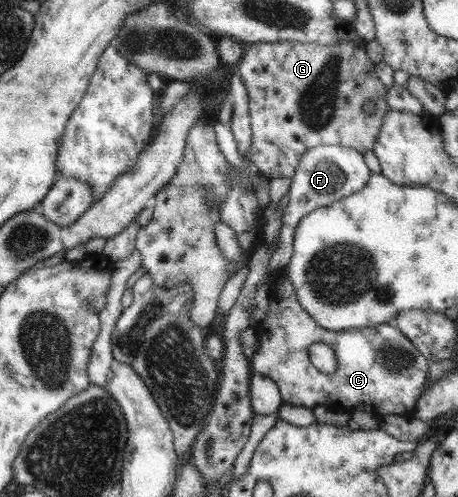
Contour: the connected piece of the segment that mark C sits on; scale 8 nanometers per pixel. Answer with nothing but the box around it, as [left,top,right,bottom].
[250,272,430,421]

